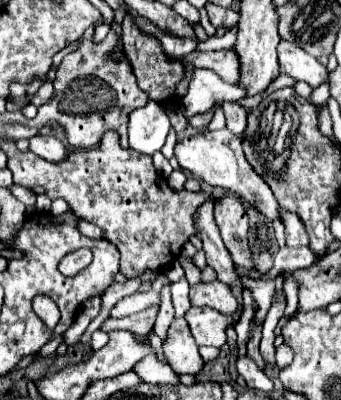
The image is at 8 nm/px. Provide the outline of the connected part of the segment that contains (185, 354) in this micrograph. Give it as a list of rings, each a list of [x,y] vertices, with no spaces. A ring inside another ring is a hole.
[[[176,318],[168,330],[168,340],[162,346],[168,364],[176,374],[200,374],[204,360],[198,352],[196,342],[192,340],[188,322],[184,318]]]

